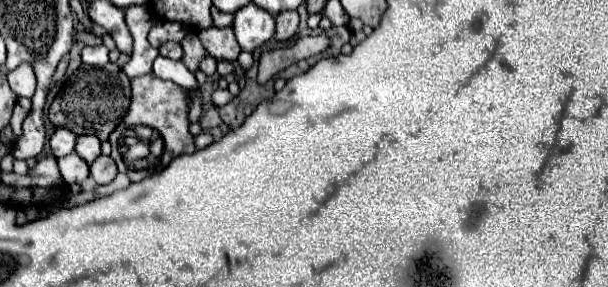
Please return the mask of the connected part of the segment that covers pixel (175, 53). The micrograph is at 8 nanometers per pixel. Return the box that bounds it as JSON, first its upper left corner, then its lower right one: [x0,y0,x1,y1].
[159,41,183,59]

